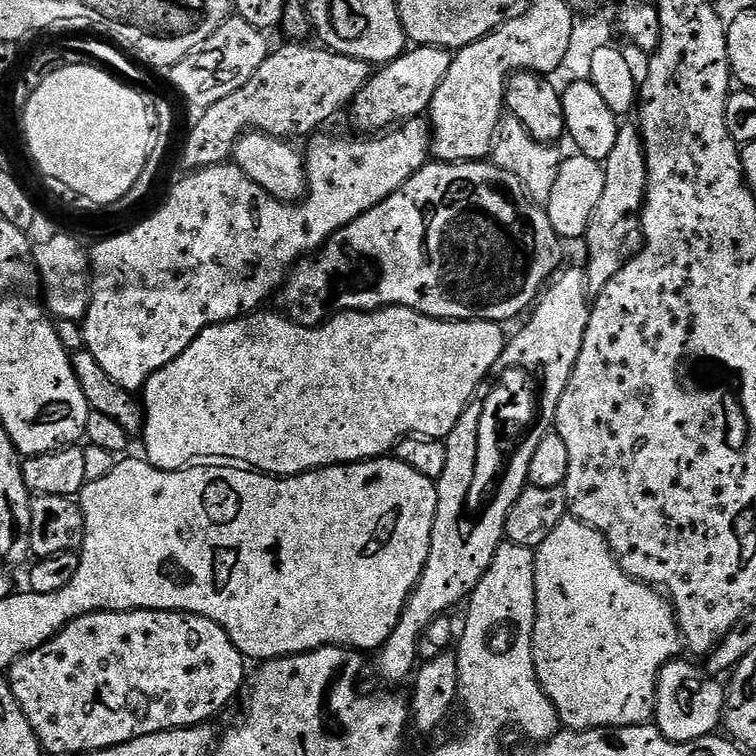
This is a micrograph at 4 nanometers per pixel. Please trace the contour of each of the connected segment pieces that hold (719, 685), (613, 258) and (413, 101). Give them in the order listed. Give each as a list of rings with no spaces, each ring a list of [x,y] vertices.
[[[684,658],[671,660],[659,671],[655,690],[655,710],[653,721],[656,728],[668,741],[696,741],[698,738],[713,735],[723,723],[727,687],[718,678],[708,676],[705,671],[684,661]]]
[[[621,123],[618,139],[614,141],[614,150],[610,150],[602,163],[606,174],[606,187],[602,190],[602,199],[598,206],[594,206],[594,214],[590,214],[590,226],[582,238],[582,244],[588,247],[586,279],[588,294],[592,298],[600,296],[602,290],[606,290],[610,278],[614,278],[614,274],[624,268],[630,256],[628,239],[634,234],[637,235],[640,227],[639,214],[644,209],[644,195],[648,189],[648,167],[639,123]]]
[[[412,46],[397,60],[373,71],[366,86],[362,86],[350,105],[352,120],[364,131],[361,133],[380,134],[406,120],[423,117],[434,98],[434,90],[438,90],[442,78],[446,78],[446,70],[450,70],[452,57],[453,53],[446,48]]]

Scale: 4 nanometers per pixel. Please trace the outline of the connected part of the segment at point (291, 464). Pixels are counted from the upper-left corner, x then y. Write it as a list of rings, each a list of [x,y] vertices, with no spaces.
[[[393,306],[390,308],[377,308],[374,312],[341,312],[333,315],[331,318],[324,321],[323,324],[316,325],[315,328],[307,328],[301,324],[296,324],[287,315],[279,316],[276,312],[264,312],[265,310],[257,310],[251,314],[245,314],[238,320],[227,320],[221,324],[210,326],[206,330],[202,330],[202,334],[194,342],[190,342],[190,346],[186,346],[186,350],[182,350],[182,354],[178,358],[174,358],[174,362],[170,362],[162,370],[155,372],[144,384],[142,389],[142,403],[144,406],[144,430],[142,433],[142,441],[144,440],[144,448],[148,463],[153,464],[155,468],[161,468],[167,472],[176,472],[180,468],[189,467],[193,462],[235,462],[240,466],[247,466],[249,469],[257,472],[266,472],[269,476],[297,476],[303,472],[312,472],[315,468],[329,468],[335,464],[358,464],[365,460],[379,460],[387,457],[389,453],[395,449],[399,440],[406,436],[423,436],[429,440],[443,440],[444,437],[450,434],[450,430],[454,430],[454,426],[458,422],[458,418],[462,418],[462,410],[466,410],[466,406],[470,402],[470,398],[474,394],[476,387],[485,383],[489,378],[488,371],[493,371],[496,368],[498,358],[502,354],[506,343],[506,335],[499,323],[490,320],[435,320],[429,316],[423,316],[421,312],[415,312],[409,308],[401,308]]]

